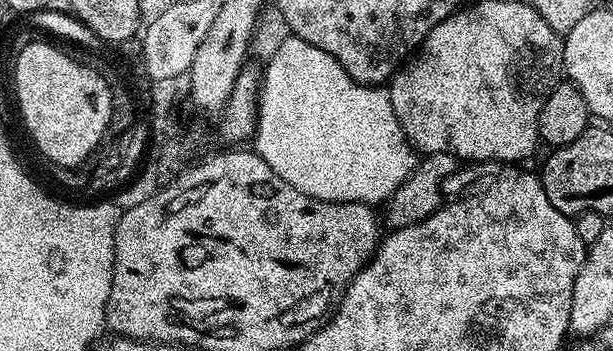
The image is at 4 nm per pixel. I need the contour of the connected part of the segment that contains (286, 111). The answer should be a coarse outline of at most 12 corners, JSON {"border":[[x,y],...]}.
{"border":[[289,34],[257,155],[311,198],[380,205],[419,163],[388,87]]}

